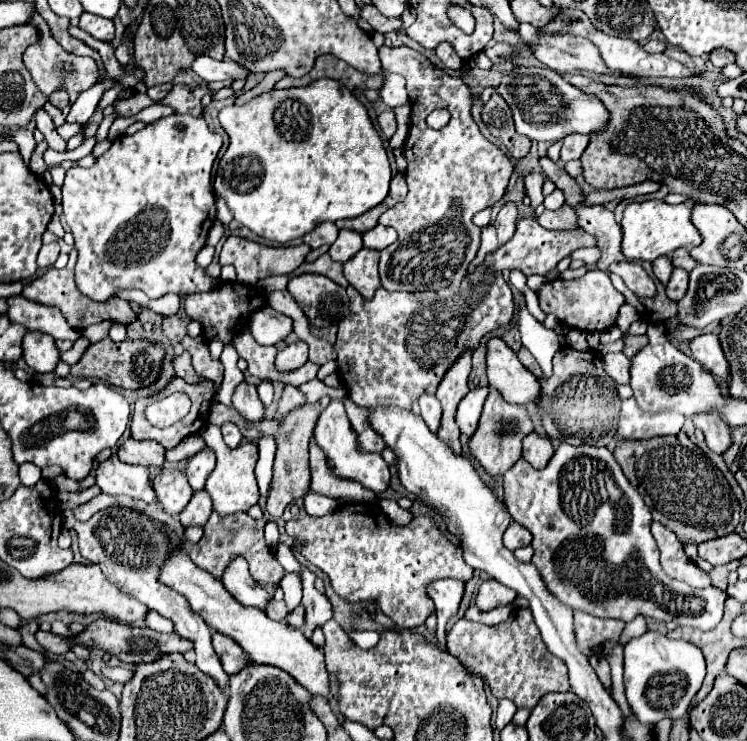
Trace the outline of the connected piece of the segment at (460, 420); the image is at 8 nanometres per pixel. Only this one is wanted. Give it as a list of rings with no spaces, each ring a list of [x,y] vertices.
[[[476,386],[472,388],[458,404],[458,412],[456,412],[456,424],[460,426],[460,432],[470,436],[480,420],[480,412],[484,406],[484,400],[488,396],[490,388],[488,386]]]

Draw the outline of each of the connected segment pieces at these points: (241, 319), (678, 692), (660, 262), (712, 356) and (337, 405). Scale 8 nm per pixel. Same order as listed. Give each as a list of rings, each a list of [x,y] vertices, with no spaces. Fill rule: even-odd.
[[[226,282],[210,292],[200,292],[200,294],[188,294],[186,302],[184,302],[184,310],[186,316],[194,322],[200,322],[204,328],[204,340],[212,342],[212,340],[220,340],[222,344],[232,344],[238,352],[240,358],[244,358],[248,362],[248,372],[256,378],[266,378],[266,380],[280,380],[284,384],[292,384],[292,386],[300,386],[304,382],[310,382],[316,378],[318,372],[318,364],[306,362],[304,366],[290,370],[290,372],[278,372],[276,370],[276,348],[274,346],[260,346],[256,344],[250,328],[248,328],[248,318],[266,306],[266,294],[258,288],[258,286],[244,286],[238,282]]]
[[[648,630],[624,646],[626,698],[642,724],[656,724],[662,718],[684,718],[702,686],[704,674],[706,662],[700,648],[684,640],[672,640],[664,634]]]
[[[660,256],[660,258],[656,258],[656,260],[652,262],[652,268],[654,268],[654,276],[656,276],[662,284],[668,284],[668,280],[670,280],[670,276],[672,276],[672,270],[674,270],[670,256]]]
[[[700,334],[694,340],[690,340],[692,358],[698,360],[710,374],[730,380],[730,364],[726,360],[726,354],[722,350],[722,344],[716,334]]]
[[[332,400],[328,404],[328,408],[320,414],[320,420],[318,420],[316,430],[314,430],[316,444],[322,448],[324,456],[330,460],[332,476],[342,478],[342,480],[360,482],[364,488],[368,488],[376,494],[382,494],[390,484],[390,468],[380,454],[368,454],[368,452],[363,452],[357,448],[356,438],[357,434],[352,428],[348,416],[346,416],[344,404],[340,400]]]

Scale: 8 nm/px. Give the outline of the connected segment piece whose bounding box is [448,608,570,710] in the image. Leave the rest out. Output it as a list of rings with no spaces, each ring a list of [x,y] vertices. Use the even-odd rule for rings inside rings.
[[[514,608],[498,626],[458,620],[450,630],[448,650],[472,676],[484,678],[496,698],[510,698],[518,708],[532,710],[544,694],[570,690],[568,668],[542,642],[530,608]]]

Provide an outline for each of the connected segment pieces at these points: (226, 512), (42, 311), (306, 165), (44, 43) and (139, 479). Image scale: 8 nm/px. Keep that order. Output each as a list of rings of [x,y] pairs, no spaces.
[[[208,424],[202,430],[202,436],[206,440],[206,444],[216,452],[216,468],[212,470],[212,474],[206,480],[206,492],[210,494],[212,502],[214,502],[214,510],[220,516],[230,516],[236,512],[246,512],[250,506],[254,506],[258,502],[258,484],[254,478],[254,466],[256,466],[256,458],[258,458],[258,448],[252,442],[242,442],[236,448],[228,448],[222,440],[222,432],[218,426]]]
[[[24,296],[8,298],[8,318],[10,322],[22,324],[28,330],[38,330],[50,334],[54,340],[78,340],[80,332],[72,330],[64,320],[62,312],[52,306],[30,302]]]
[[[322,78],[304,88],[272,90],[244,106],[226,106],[218,116],[230,136],[230,146],[216,170],[214,192],[224,198],[234,220],[266,240],[284,244],[302,238],[318,224],[342,218],[356,218],[378,206],[392,180],[390,162],[382,140],[368,118],[366,106],[340,82]]]
[[[36,10],[32,12],[30,22],[38,28],[38,32],[40,32],[40,42],[26,48],[26,52],[24,52],[24,66],[28,68],[28,72],[32,74],[34,84],[40,88],[40,92],[42,92],[44,96],[50,96],[50,94],[52,94],[54,90],[58,90],[58,88],[66,88],[66,92],[68,92],[68,96],[70,96],[70,104],[74,104],[80,92],[84,92],[86,88],[94,86],[94,84],[100,80],[100,66],[98,66],[98,62],[96,62],[94,58],[76,56],[76,54],[72,54],[72,52],[66,52],[66,50],[52,38],[50,26],[46,24],[46,20],[44,20]]]
[[[112,454],[108,460],[104,460],[96,468],[96,484],[100,486],[102,492],[112,494],[112,496],[126,494],[146,504],[156,502],[156,494],[152,492],[148,468],[124,464],[118,460],[116,454]]]

